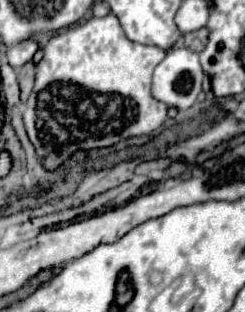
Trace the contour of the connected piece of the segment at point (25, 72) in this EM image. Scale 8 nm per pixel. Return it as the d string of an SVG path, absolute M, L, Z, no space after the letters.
M27 62L25 66L21 66L21 70L17 70L17 80L21 86L21 102L25 102L33 90L33 80L35 80L35 62Z

